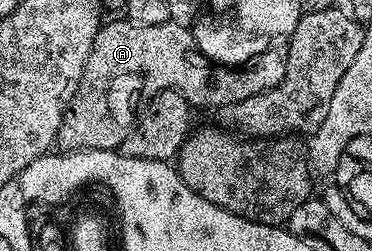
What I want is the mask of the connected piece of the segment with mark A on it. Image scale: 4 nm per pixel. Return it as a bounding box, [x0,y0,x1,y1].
[57,19,287,151]

